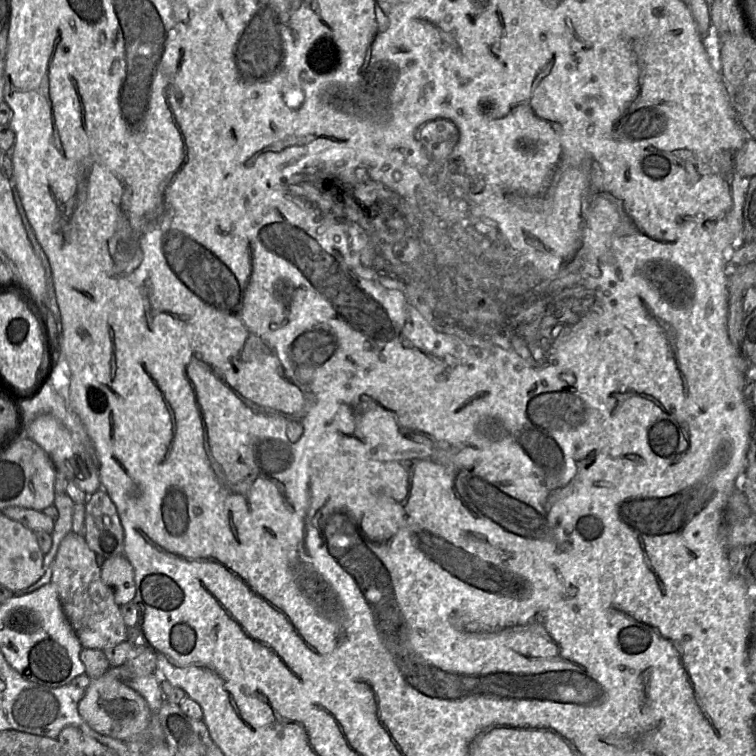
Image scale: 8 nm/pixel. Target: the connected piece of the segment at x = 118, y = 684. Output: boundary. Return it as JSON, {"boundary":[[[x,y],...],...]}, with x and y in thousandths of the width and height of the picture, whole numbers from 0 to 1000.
{"boundary":[[[142,888],[120,898],[104,929],[103,940],[120,964],[160,980],[187,976],[200,951],[200,939],[192,923]]]}

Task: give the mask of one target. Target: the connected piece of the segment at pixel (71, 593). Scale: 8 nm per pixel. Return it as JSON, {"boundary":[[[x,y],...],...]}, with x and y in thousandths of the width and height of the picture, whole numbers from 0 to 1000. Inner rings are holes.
{"boundary":[[[95,702],[82,713],[69,745],[67,770],[75,779],[83,810],[110,857],[138,860],[168,847],[169,829],[164,823],[159,802],[152,796],[148,780],[135,769],[127,731],[118,725],[108,708]]]}

